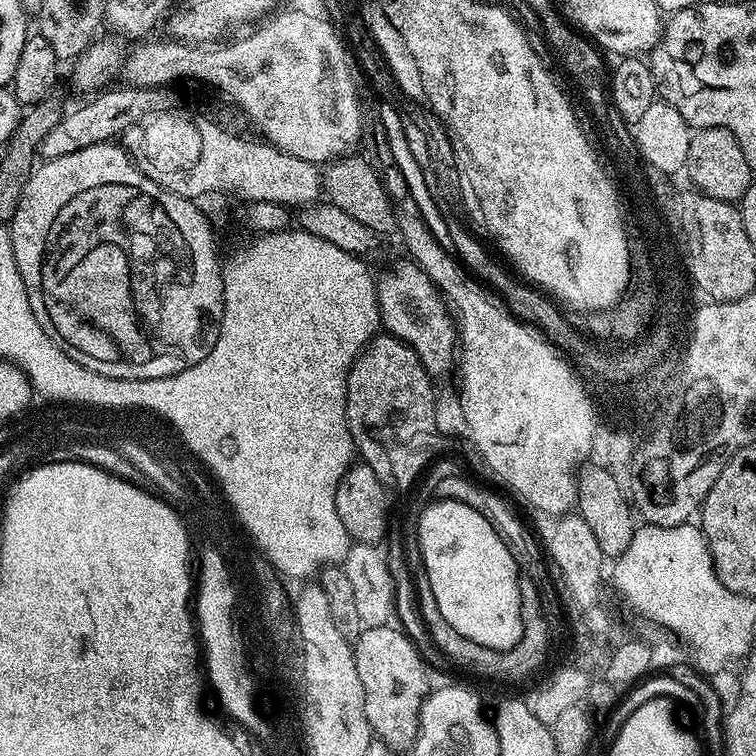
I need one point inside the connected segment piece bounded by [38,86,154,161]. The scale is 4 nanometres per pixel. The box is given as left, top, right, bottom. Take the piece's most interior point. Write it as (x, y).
(105, 116)

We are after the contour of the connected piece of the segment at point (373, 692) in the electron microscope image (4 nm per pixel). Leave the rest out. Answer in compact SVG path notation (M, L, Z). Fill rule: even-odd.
M396 626L364 628L354 641L354 655L358 678L362 678L366 718L373 733L389 749L411 749L420 733L420 708L430 691L425 657L420 655L412 639Z

